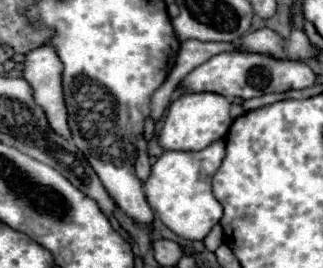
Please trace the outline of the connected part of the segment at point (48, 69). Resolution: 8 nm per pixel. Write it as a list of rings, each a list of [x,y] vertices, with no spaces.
[[[40,46],[36,50],[30,50],[24,56],[24,80],[32,86],[34,102],[44,110],[50,128],[62,136],[70,138],[70,130],[66,126],[66,106],[62,106],[62,62],[58,62],[58,56],[50,46]]]

